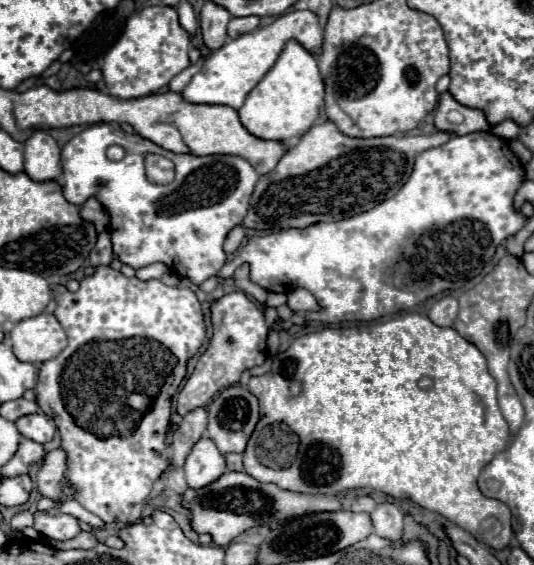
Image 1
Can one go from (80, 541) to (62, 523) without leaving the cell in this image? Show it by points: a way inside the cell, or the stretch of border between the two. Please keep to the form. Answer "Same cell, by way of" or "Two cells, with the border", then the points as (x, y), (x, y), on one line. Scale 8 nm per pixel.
Two cells, with the border (49, 541), (63, 541), (74, 538), (75, 536), (77, 536), (77, 534), (79, 534), (79, 532), (82, 532), (84, 529)

